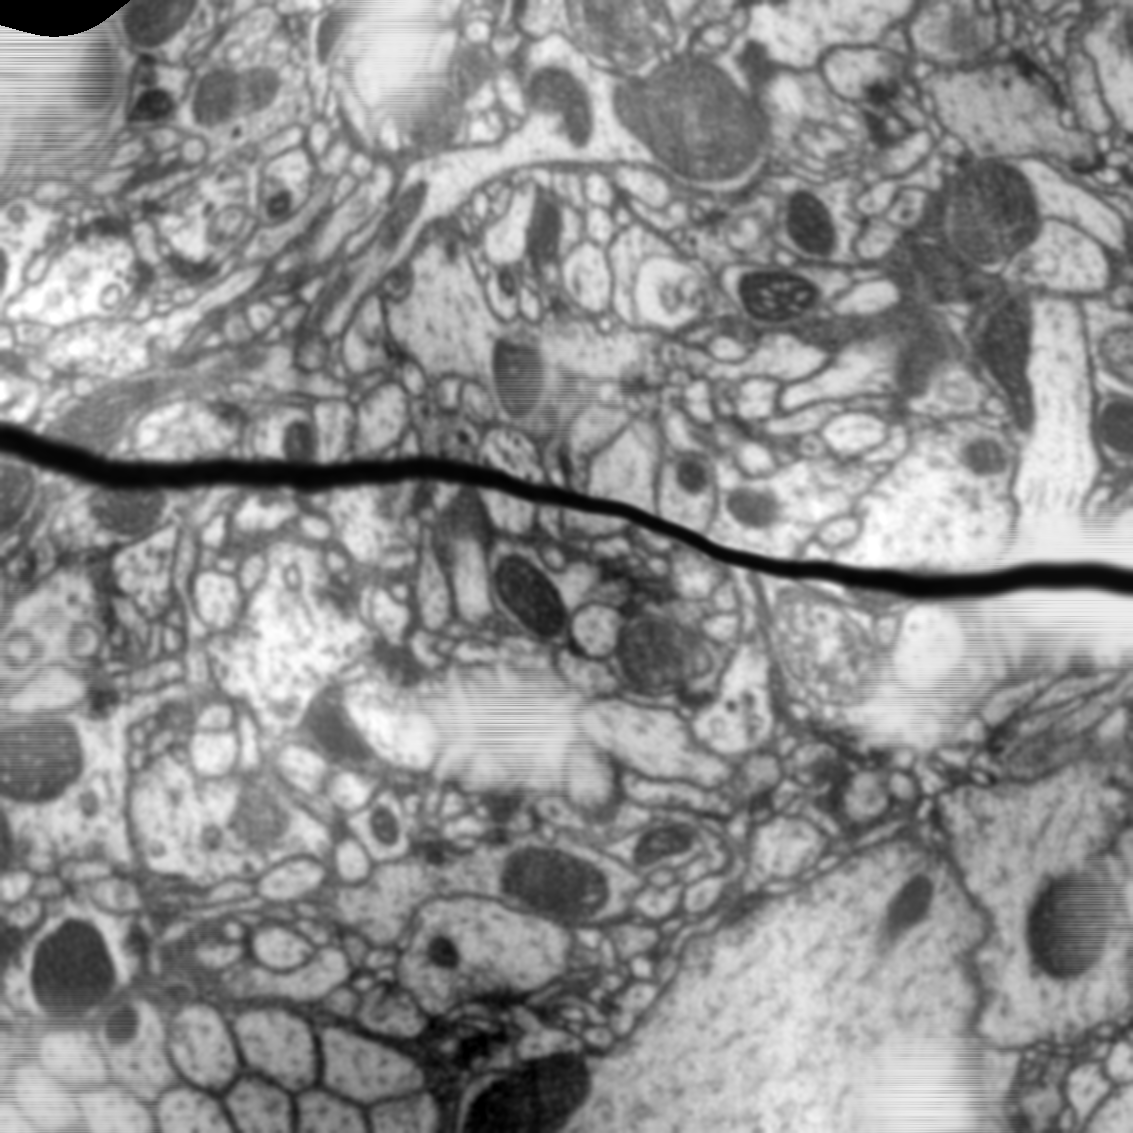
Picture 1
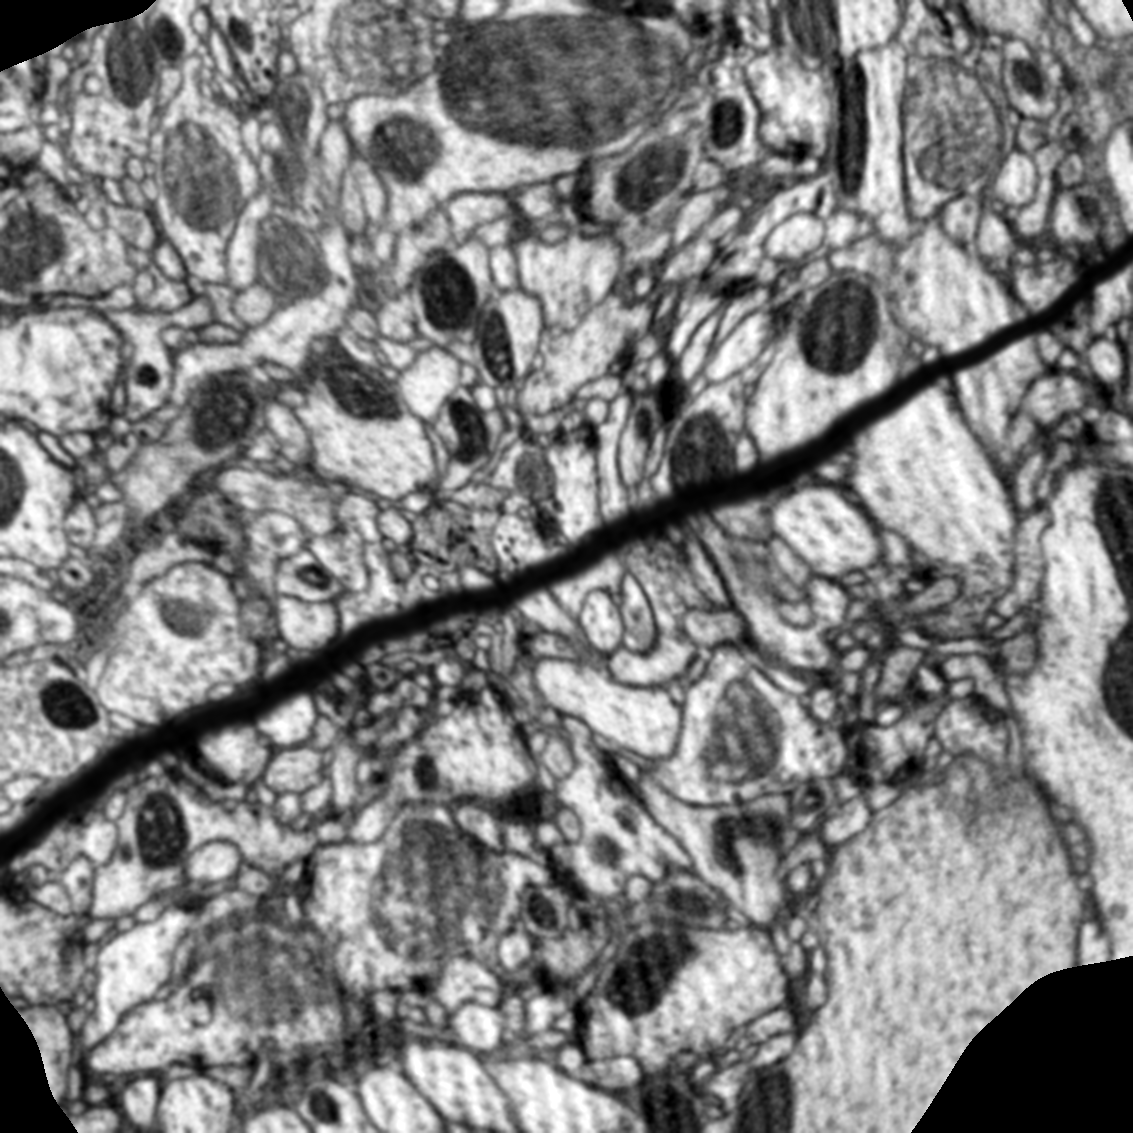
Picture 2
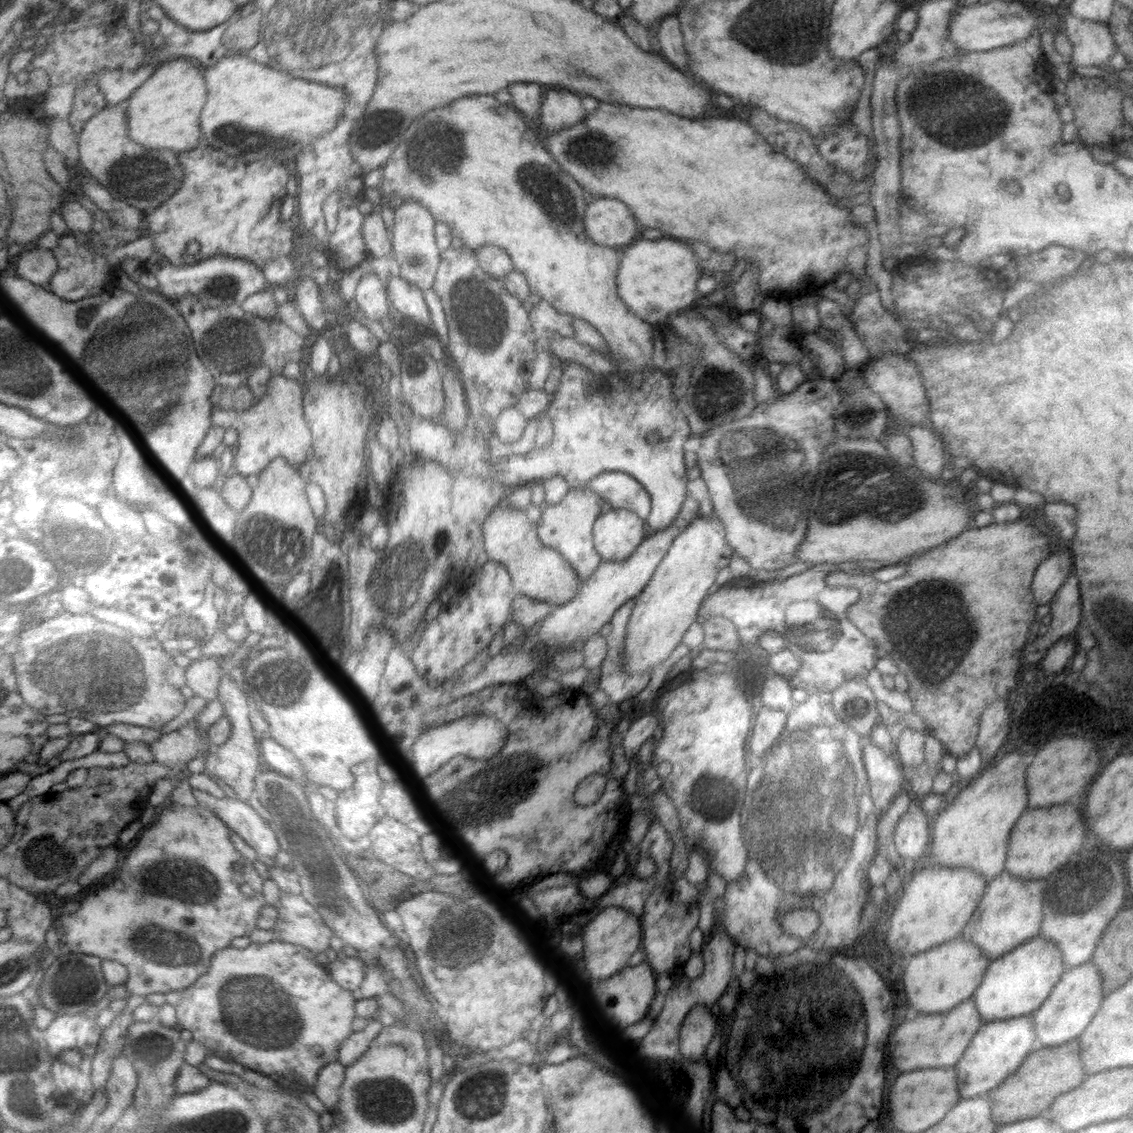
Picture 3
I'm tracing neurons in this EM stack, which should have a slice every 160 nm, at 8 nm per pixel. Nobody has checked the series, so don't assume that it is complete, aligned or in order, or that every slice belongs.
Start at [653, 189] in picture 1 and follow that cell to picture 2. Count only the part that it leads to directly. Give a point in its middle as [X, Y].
[467, 213]

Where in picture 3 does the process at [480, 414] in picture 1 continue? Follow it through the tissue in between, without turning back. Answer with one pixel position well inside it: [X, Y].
[365, 680]

